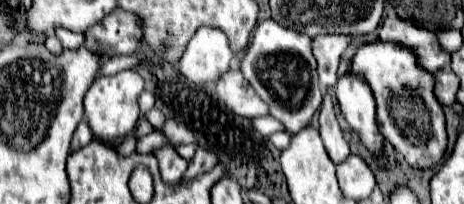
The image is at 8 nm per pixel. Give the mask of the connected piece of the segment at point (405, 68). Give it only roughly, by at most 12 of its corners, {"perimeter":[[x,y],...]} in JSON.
{"perimeter":[[395,42],[363,44],[349,72],[411,168],[447,150],[433,76]]}

